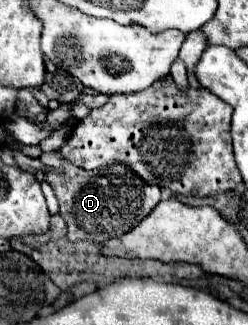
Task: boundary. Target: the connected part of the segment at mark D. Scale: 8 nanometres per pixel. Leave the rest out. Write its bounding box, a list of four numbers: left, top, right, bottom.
[45,157,161,243]

